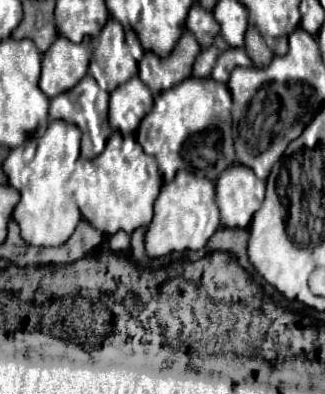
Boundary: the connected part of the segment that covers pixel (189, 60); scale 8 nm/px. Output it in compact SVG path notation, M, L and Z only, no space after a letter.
M185 31L169 57L159 59L155 53L145 52L138 63L138 76L153 93L167 91L191 77L191 67L199 51L201 47L193 33Z

